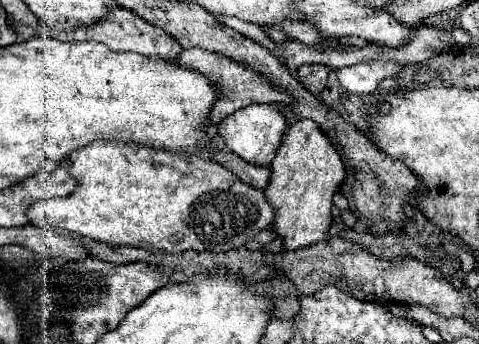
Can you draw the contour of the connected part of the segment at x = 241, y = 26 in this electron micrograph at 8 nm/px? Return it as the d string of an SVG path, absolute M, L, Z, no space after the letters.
M216 16L220 23L238 31L242 35L252 39L276 55L276 45L269 39L264 29L258 25L240 20L236 17Z

